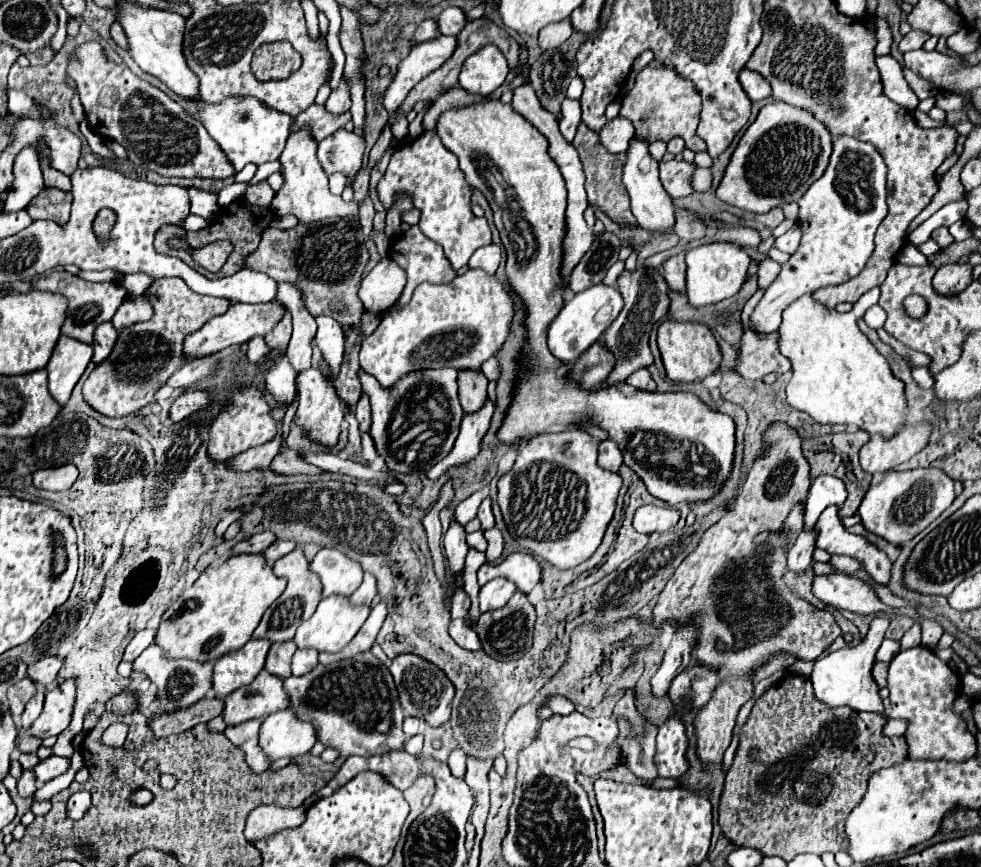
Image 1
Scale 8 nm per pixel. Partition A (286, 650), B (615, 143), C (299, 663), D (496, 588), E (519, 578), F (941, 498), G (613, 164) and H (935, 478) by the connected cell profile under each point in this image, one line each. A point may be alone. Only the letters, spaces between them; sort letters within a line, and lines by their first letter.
A
B
C
D
E
F H
G

